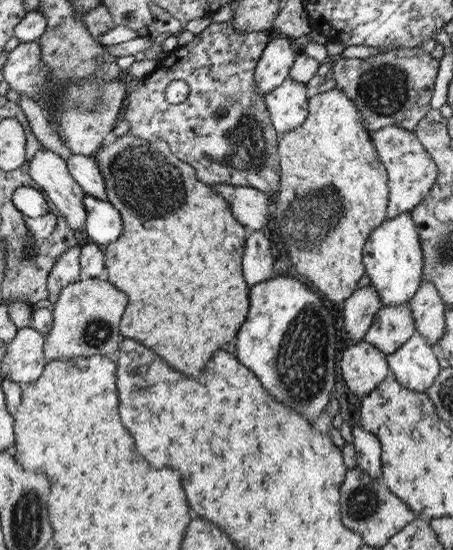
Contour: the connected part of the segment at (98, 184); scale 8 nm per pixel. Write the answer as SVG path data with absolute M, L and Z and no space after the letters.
M71 154L65 162L67 172L82 188L84 194L107 201L103 177L93 161L93 156Z

